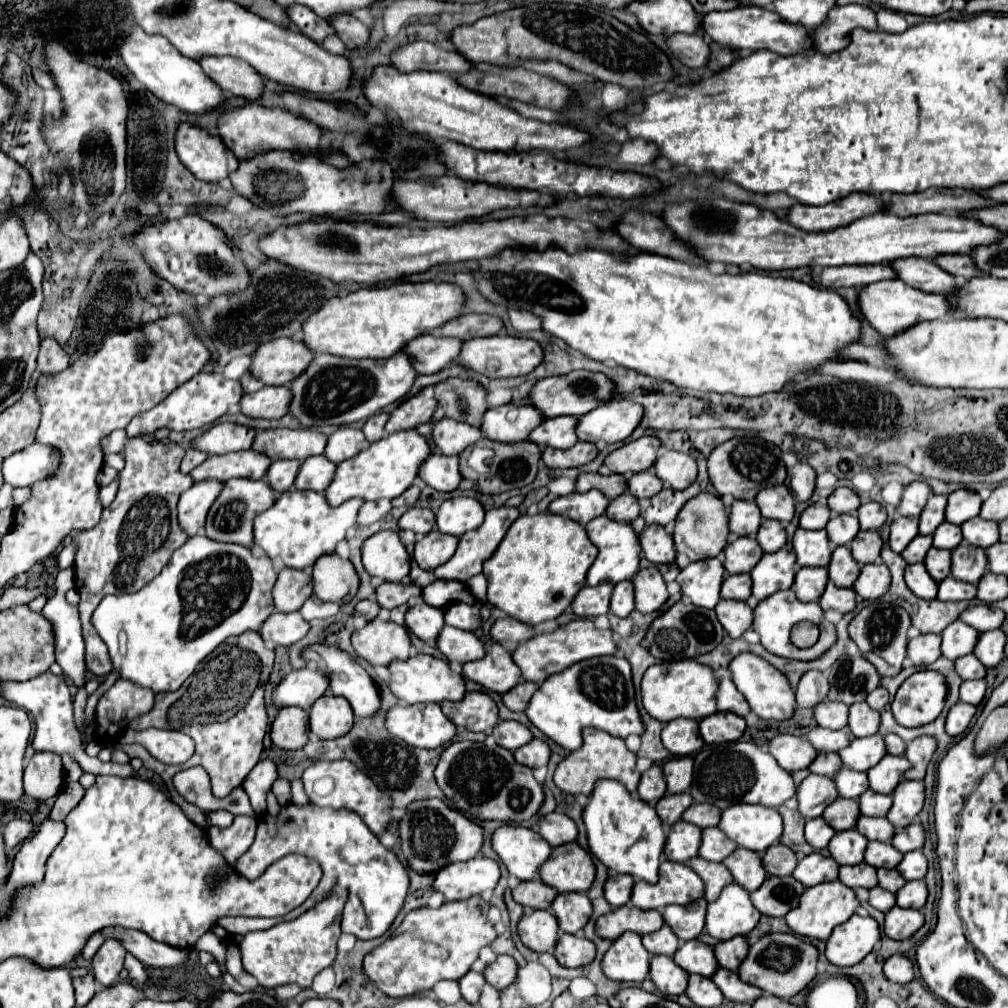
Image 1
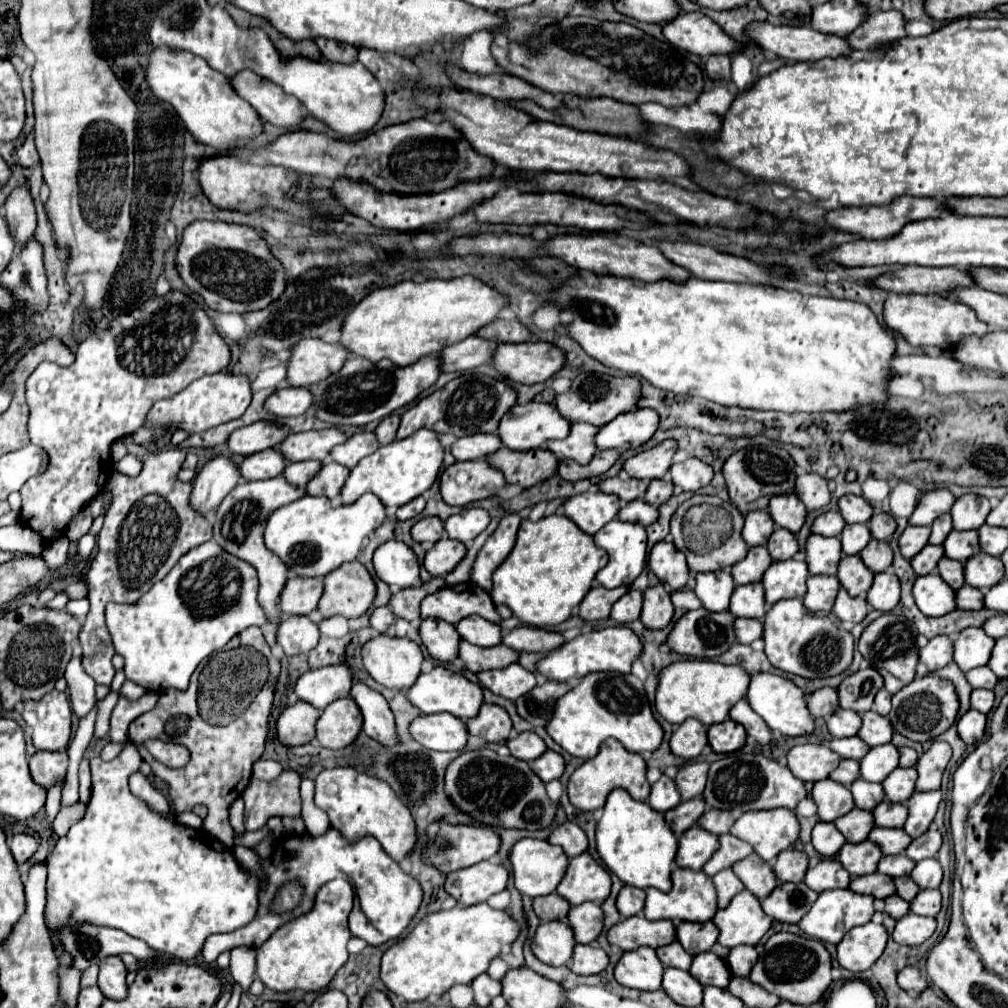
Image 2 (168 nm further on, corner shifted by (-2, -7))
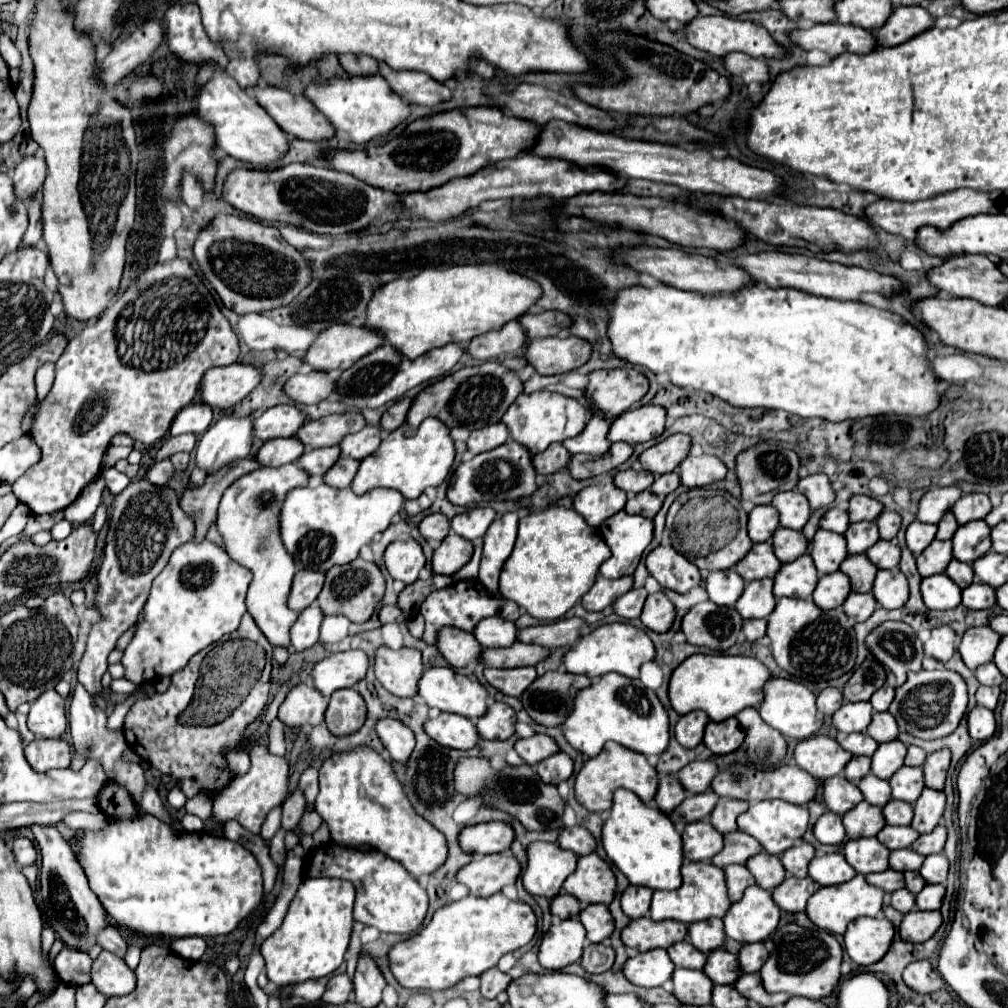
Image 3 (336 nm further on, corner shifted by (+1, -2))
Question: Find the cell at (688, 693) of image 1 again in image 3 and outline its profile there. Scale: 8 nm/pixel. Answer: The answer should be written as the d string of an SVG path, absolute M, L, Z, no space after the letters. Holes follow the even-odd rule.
M692 654L674 670L668 694L672 708L678 714L704 710L708 712L710 720L722 722L730 716L736 716L744 708L758 708L762 702L762 688L770 678L770 670L756 658L728 654Z

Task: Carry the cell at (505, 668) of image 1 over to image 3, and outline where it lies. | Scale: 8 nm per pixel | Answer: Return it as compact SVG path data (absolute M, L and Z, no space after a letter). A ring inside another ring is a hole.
M486 666L484 668L484 676L486 680L498 688L500 692L508 694L508 696L520 696L536 678L536 668L532 666L524 666L524 668L510 668L510 670L500 670L500 668L492 668Z

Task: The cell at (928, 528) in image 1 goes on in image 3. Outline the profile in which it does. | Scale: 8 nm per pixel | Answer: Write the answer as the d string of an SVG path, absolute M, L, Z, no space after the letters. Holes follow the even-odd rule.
M946 512L946 516L944 516L944 518L940 520L940 524L938 524L938 534L936 534L936 538L938 538L938 540L950 540L950 538L954 536L956 528L958 528L958 522L956 522L954 514L952 514L952 512Z

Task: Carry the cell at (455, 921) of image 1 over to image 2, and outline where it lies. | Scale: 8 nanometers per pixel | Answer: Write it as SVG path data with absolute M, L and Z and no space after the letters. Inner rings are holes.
M477 903L473 907L453 907L451 911L437 911L423 917L413 931L397 941L383 953L381 959L381 981L389 991L403 997L405 1001L425 1001L429 995L443 995L457 983L471 983L477 975L487 971L493 957L501 953L505 943L513 943L519 935L519 925L501 909L493 909L487 903Z

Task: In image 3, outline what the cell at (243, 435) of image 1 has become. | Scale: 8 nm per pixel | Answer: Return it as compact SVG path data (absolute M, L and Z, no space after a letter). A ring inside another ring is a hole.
M288 404L272 406L270 410L254 418L254 436L262 440L294 436L306 420L308 414L296 406L288 406Z

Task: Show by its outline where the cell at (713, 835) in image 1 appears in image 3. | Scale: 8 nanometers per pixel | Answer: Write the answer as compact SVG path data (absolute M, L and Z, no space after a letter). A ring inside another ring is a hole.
M730 832L724 836L724 848L712 858L712 864L718 868L726 868L730 864L746 864L752 856L760 854L764 848L746 832Z

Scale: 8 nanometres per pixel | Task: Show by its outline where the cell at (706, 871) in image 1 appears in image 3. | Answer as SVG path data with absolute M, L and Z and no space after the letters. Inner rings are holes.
M732 864L730 868L724 868L726 872L726 884L728 884L728 894L732 898L732 902L738 902L744 894L744 890L752 884L756 884L754 876L750 874L750 870L746 866L738 866Z

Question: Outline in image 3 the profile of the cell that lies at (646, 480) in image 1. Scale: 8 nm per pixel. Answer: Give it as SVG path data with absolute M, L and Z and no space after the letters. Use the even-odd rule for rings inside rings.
M674 470L674 472L670 472L670 474L656 476L656 480L654 480L654 484L650 486L650 490L652 490L660 500L664 500L664 498L666 498L670 492L674 492L678 486L680 486L680 476L678 476L678 472Z

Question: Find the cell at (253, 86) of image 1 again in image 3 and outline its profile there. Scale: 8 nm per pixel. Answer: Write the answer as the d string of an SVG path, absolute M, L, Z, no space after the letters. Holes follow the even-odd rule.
M254 86L252 94L276 120L276 124L292 138L320 142L330 140L336 134L336 128L330 124L330 120L326 120L304 96L294 96L272 86Z

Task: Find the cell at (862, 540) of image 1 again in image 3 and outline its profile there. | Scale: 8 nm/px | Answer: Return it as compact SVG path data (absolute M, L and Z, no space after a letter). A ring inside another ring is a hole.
M878 540L878 544L874 544L866 556L870 556L870 560L882 568L882 570L890 570L890 568L896 568L898 566L898 560L900 560L900 546L896 542L888 542L888 540Z

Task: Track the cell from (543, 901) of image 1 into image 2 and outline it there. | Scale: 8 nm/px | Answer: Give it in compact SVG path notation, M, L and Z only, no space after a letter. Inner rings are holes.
M549 893L545 897L533 899L533 911L541 921L563 921L569 913L569 901L565 901L565 915L563 915L563 899L557 893Z

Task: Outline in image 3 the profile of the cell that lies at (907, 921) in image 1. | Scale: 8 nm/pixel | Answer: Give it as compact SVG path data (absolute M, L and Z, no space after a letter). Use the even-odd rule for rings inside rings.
M912 910L902 920L900 936L902 940L910 940L910 942L926 942L934 936L934 932L940 926L942 926L942 914L938 910L934 912Z

